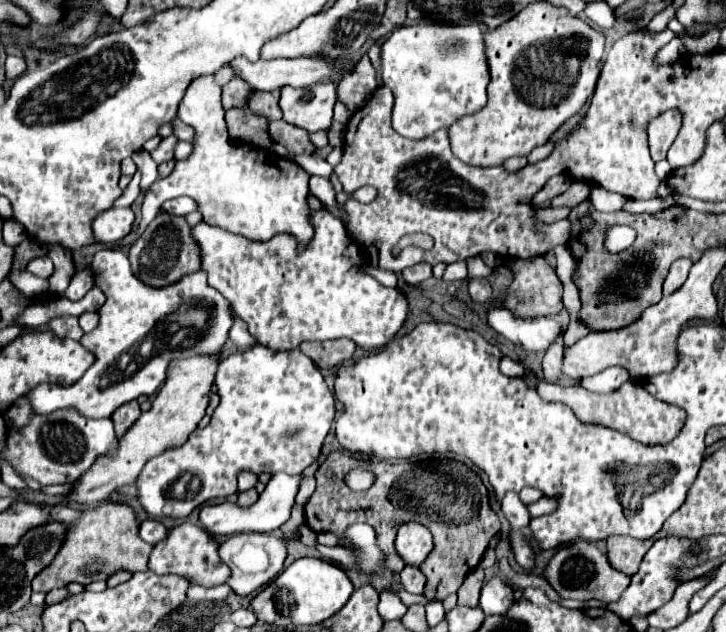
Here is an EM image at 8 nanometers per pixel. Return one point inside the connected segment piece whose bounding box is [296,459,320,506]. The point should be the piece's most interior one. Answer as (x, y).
(308, 486)

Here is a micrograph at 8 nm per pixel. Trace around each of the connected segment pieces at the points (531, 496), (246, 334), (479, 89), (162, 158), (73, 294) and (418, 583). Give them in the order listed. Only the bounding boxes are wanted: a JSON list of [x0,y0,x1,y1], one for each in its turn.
[[520,487,544,505],[230,317,256,351],[380,19,490,139],[150,135,178,165],[64,269,94,301],[400,565,426,593]]

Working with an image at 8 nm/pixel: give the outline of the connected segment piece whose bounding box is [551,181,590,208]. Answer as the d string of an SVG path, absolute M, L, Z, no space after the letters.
M573 181L571 186L568 190L566 190L561 195L555 197L551 201L552 207L574 207L578 205L578 203L582 202L583 200L587 199L590 194L590 188L585 187L585 190L578 188L578 182Z

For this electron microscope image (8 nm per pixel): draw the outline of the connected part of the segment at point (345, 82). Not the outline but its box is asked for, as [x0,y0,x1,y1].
[336,53,378,111]

